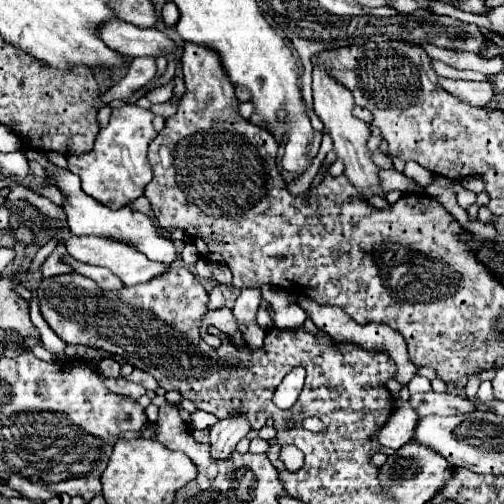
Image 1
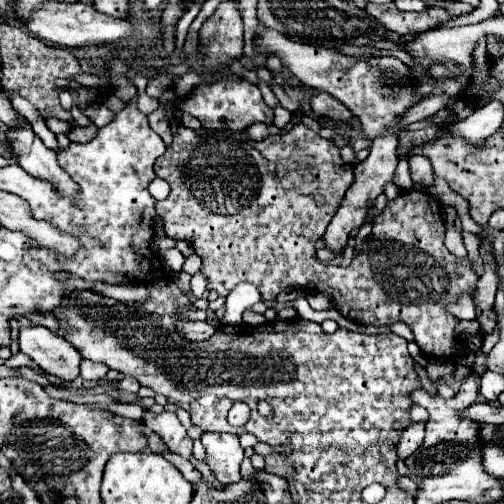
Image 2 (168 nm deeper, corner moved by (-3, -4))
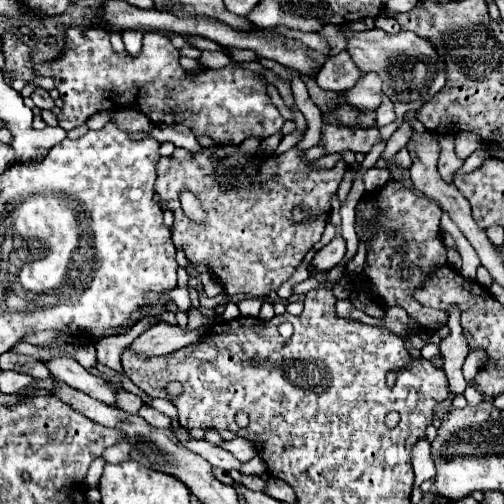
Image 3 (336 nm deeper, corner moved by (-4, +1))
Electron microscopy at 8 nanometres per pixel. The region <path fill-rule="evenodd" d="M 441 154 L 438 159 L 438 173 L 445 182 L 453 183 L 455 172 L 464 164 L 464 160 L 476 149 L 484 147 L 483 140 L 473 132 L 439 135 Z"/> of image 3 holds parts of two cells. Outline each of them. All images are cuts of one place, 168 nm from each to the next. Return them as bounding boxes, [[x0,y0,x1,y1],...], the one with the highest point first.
[[454,132,484,160],[438,134,464,183]]

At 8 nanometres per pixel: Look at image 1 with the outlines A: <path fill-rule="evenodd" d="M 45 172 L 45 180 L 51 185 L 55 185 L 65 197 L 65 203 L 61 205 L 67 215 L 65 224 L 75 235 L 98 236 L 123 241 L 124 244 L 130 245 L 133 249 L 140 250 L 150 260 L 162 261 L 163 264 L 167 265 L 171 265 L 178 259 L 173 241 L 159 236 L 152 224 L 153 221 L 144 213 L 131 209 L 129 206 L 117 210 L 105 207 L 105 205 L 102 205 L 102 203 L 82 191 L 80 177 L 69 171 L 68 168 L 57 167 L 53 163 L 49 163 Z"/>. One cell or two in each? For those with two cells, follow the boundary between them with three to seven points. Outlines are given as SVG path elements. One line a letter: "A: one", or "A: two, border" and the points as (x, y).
A: one

